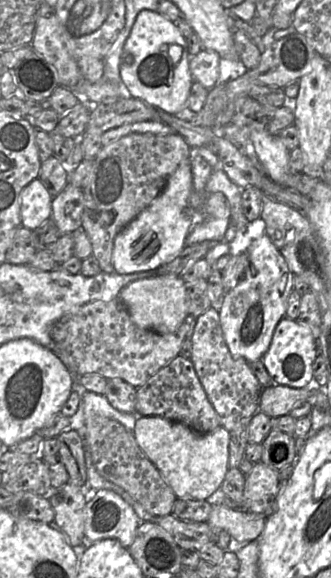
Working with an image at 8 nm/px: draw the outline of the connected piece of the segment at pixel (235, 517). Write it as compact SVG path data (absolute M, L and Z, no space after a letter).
M213 505L207 523L213 530L224 530L231 536L228 549L236 552L240 547L258 540L262 534L267 516L246 509L231 509Z

